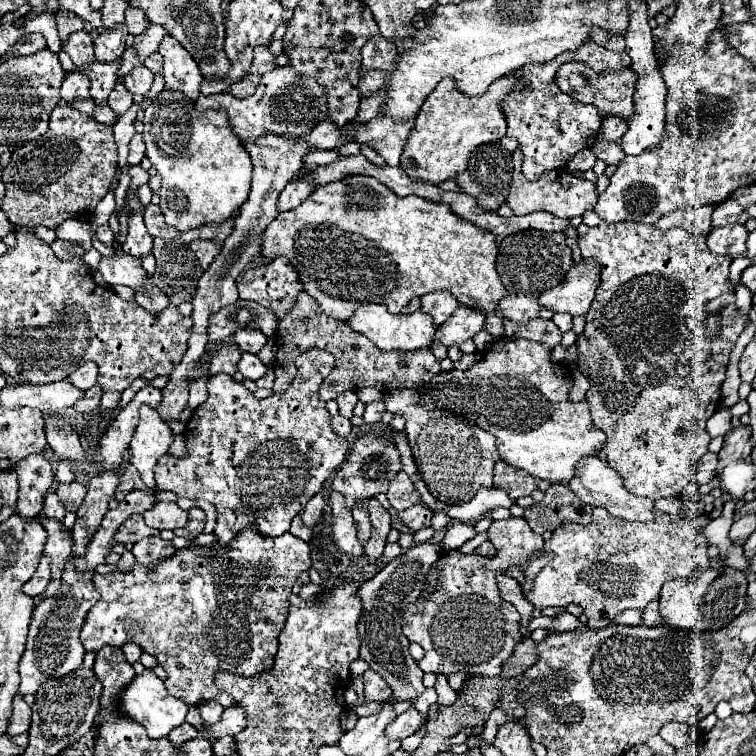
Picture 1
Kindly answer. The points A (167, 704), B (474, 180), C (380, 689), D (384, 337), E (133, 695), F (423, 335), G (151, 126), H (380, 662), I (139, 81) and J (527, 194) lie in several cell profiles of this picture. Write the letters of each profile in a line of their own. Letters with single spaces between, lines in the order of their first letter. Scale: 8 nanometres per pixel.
A E
B
C
D F
G
H
I
J

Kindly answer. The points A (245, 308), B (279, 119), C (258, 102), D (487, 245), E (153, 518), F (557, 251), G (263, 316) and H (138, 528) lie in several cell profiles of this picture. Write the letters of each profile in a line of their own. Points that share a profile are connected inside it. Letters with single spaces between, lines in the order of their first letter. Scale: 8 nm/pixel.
A G
B C
D
E
F
H

